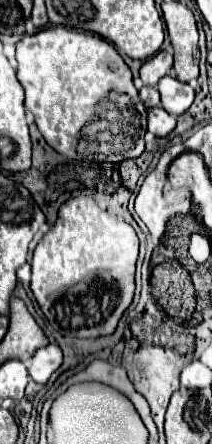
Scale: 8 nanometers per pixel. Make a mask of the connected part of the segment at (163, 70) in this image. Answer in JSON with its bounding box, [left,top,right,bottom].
[141,52,173,86]

